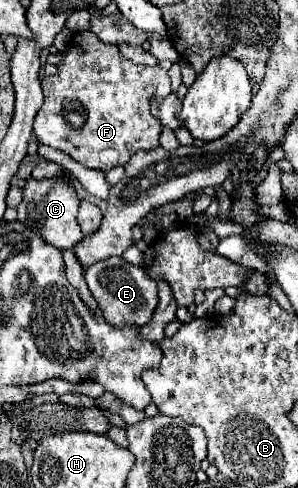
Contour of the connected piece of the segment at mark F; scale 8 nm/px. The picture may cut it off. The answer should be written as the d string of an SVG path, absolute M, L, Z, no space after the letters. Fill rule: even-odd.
M92 31L76 33L72 39L72 45L62 53L64 63L58 65L60 73L54 77L44 77L42 91L44 91L44 105L36 113L34 119L34 135L42 145L48 145L52 149L60 149L86 165L88 169L98 171L110 171L116 165L126 165L130 157L136 151L152 151L160 147L160 133L162 125L160 121L150 113L150 101L152 97L166 97L170 93L170 77L160 67L144 67L136 65L128 59L124 59L118 53L116 45L102 43ZM84 111L86 121L80 127L74 127L70 123L70 113Z

